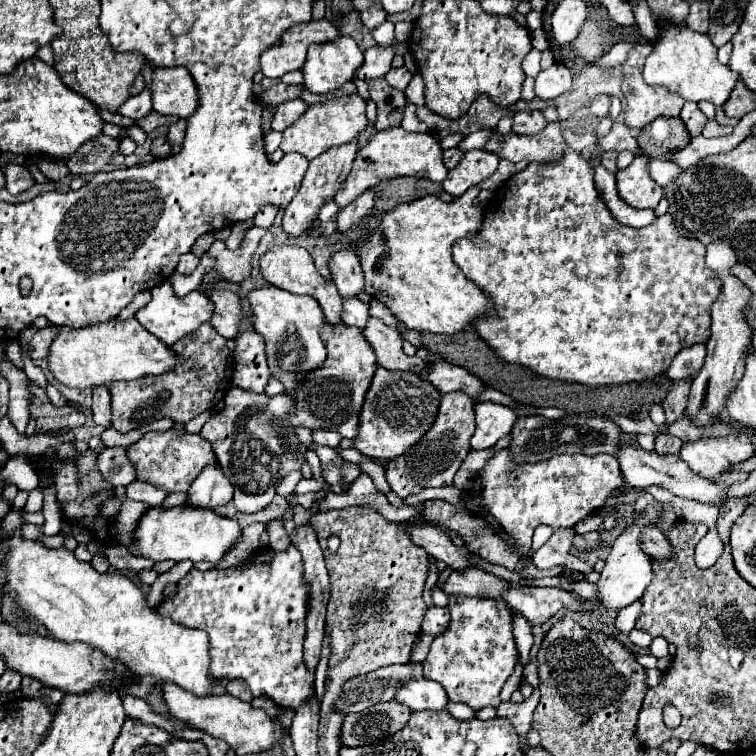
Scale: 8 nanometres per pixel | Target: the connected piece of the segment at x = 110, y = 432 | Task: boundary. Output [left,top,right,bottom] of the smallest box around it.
[101,426,151,446]

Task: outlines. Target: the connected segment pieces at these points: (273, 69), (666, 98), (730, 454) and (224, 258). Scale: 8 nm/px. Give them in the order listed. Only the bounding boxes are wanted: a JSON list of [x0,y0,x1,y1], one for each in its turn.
[[261,18,341,78],[623,42,685,130],[679,424,755,478],[205,226,265,282]]

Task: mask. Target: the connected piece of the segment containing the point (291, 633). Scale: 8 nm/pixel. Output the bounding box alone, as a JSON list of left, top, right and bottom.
[157,544,313,708]

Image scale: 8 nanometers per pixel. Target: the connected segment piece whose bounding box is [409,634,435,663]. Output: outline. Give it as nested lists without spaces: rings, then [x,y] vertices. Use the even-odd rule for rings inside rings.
[[[421,634],[413,645],[409,662],[423,663],[429,652],[431,642],[434,639],[435,637],[433,636],[430,637],[429,635]]]

